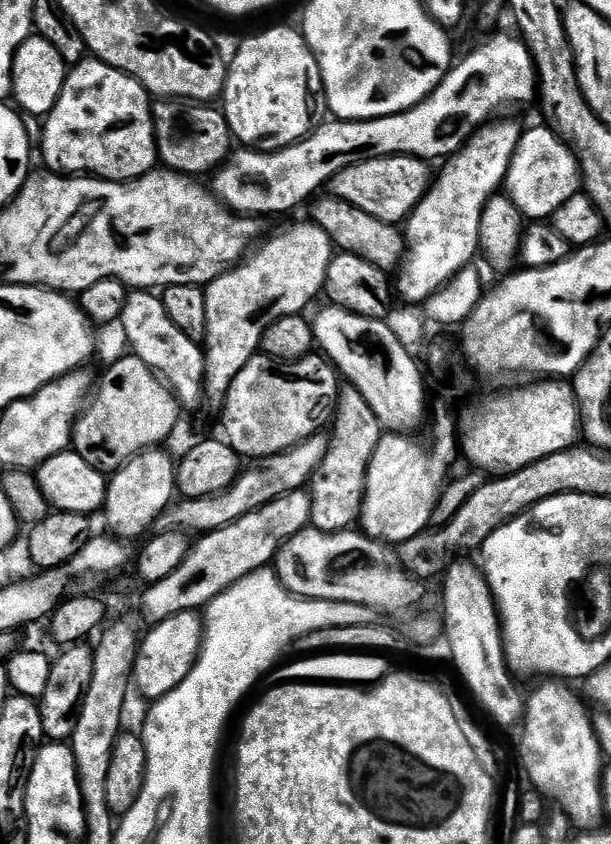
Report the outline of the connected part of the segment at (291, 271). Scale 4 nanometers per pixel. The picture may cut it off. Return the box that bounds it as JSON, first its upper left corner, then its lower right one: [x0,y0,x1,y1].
[206,222,336,389]

